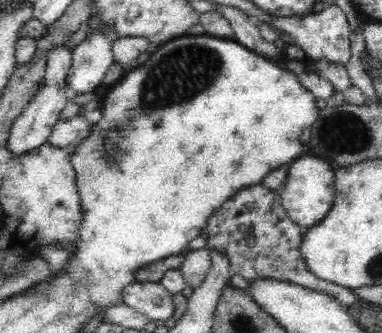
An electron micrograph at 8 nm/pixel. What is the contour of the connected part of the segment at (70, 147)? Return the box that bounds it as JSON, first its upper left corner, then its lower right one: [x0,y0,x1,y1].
[48,116,92,154]

